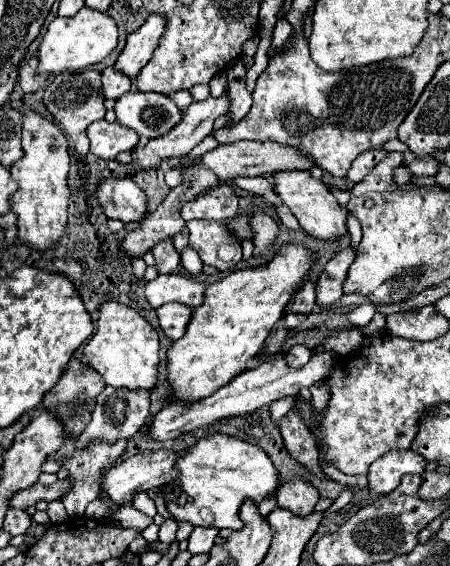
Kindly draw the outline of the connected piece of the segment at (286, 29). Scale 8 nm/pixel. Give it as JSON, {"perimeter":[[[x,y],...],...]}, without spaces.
{"perimeter":[[[285,18],[278,19],[273,29],[273,40],[270,47],[269,56],[273,56],[277,48],[282,46],[289,38],[292,32],[292,26]]]}

